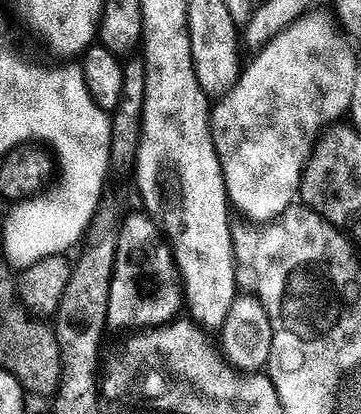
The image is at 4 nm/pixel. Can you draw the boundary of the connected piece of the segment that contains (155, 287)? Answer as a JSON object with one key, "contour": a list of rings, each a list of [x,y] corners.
{"contour":[[[142,212],[130,214],[121,219],[118,231],[118,255],[114,265],[114,279],[110,284],[110,299],[108,300],[108,312],[106,321],[111,327],[122,328],[124,332],[145,330],[147,327],[164,326],[179,317],[180,310],[180,282],[176,277],[175,267],[169,253],[161,254],[158,249],[163,249],[164,242],[160,237],[160,231],[154,222]]]}

